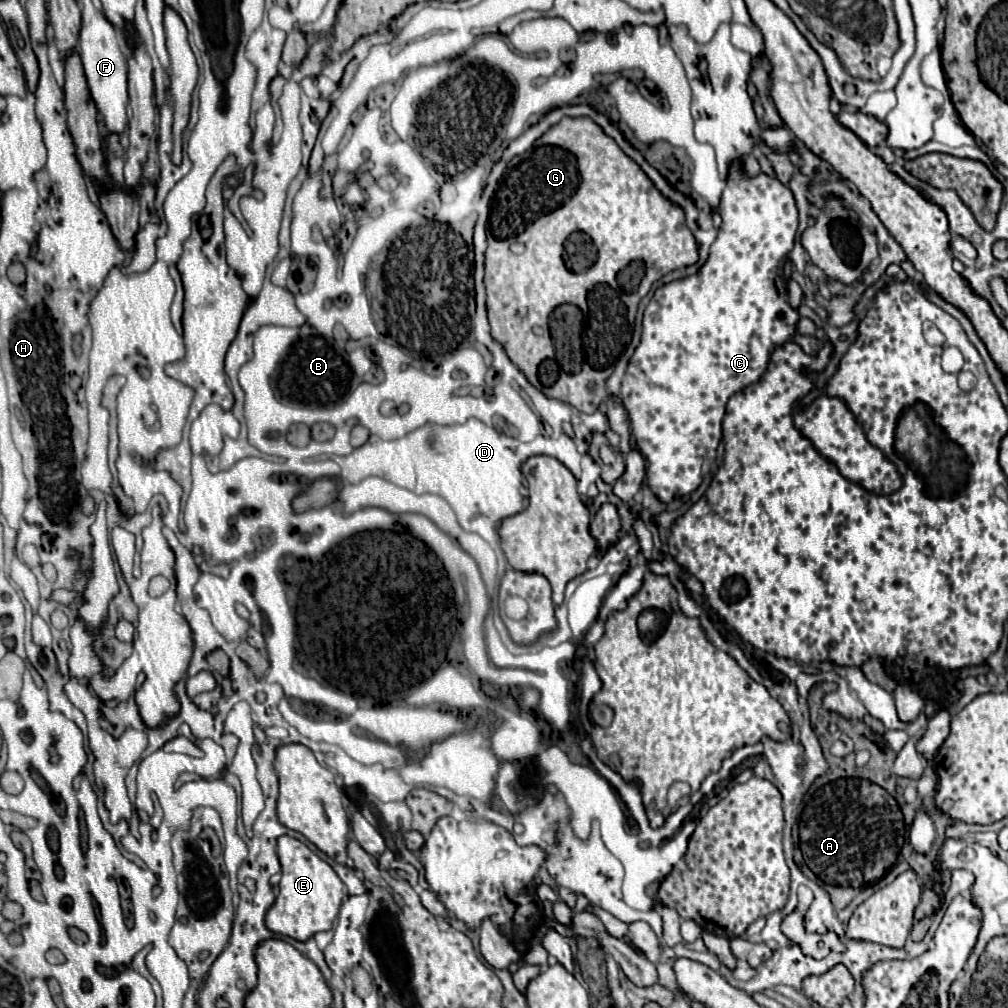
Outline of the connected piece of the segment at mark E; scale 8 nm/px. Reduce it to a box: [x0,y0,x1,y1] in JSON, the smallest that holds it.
[265,835,345,941]

